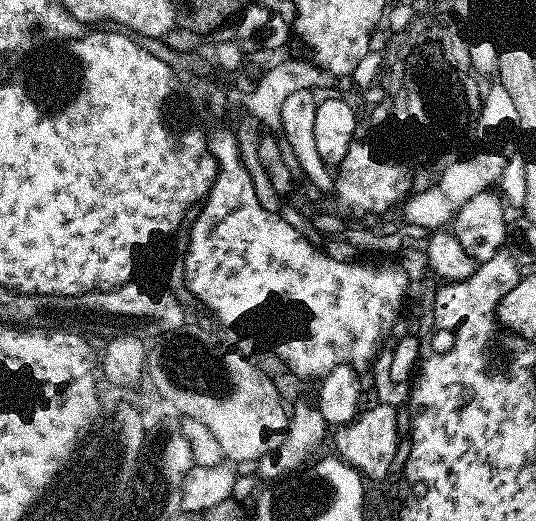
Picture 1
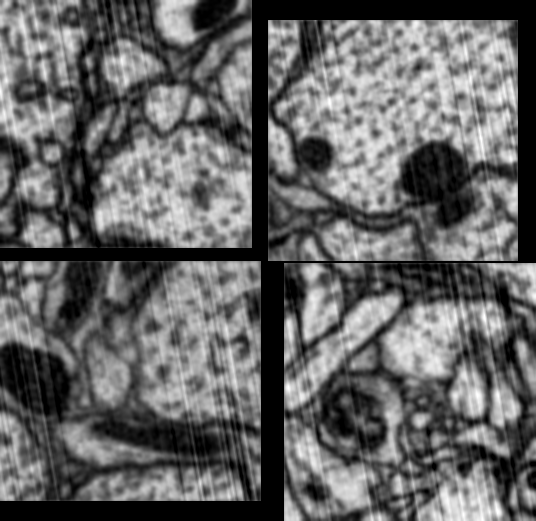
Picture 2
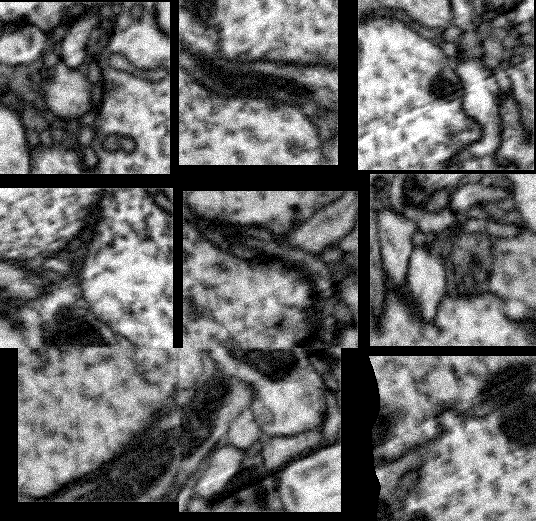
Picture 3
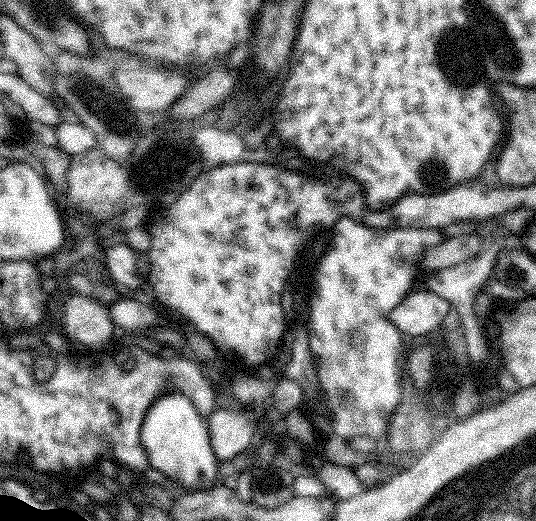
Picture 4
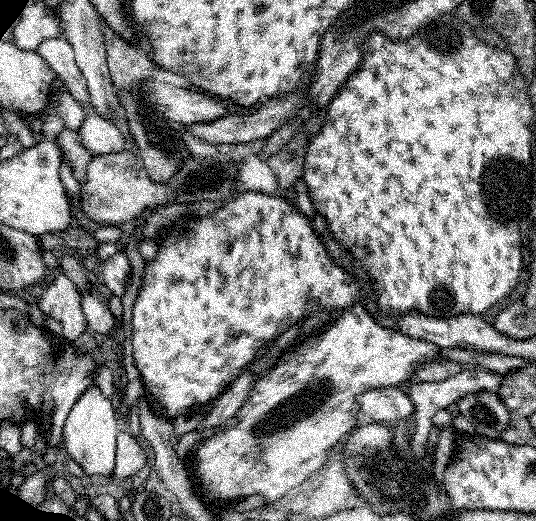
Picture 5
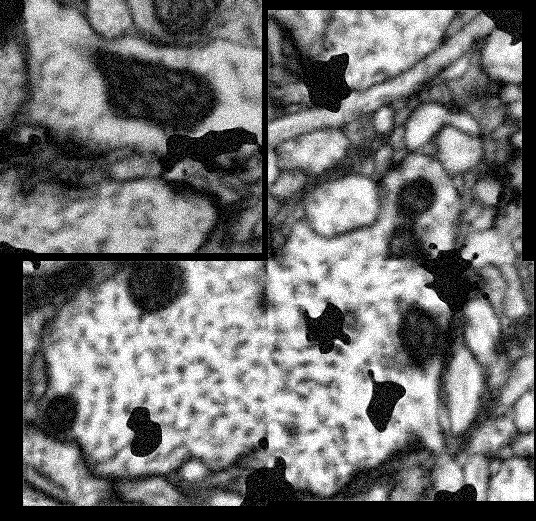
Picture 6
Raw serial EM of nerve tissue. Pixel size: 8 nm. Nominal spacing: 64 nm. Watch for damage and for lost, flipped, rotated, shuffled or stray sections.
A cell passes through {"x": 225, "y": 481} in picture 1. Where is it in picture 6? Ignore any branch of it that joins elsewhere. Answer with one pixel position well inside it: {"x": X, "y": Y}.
{"x": 477, "y": 473}

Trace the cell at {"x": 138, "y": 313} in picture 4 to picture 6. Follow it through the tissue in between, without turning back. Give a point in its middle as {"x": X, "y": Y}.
{"x": 427, "y": 120}

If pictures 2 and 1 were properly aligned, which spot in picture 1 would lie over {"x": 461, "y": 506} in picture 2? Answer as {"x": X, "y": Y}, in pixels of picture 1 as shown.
{"x": 343, "y": 6}

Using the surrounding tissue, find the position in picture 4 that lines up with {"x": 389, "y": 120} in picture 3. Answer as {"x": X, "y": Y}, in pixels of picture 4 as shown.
{"x": 399, "y": 112}

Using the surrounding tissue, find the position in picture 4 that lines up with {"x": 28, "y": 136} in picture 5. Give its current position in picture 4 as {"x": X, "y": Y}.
{"x": 0, "y": 159}

